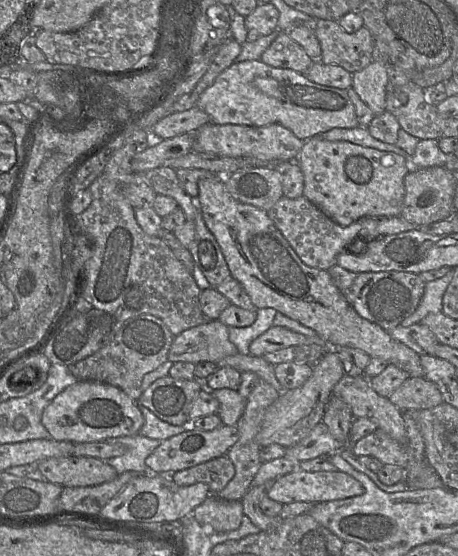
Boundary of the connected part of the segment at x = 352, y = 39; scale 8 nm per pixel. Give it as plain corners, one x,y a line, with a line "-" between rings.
312,17
301,24
308,27
319,40
321,62
339,65
350,73
360,71
373,62
374,37
365,26
347,33
334,20

